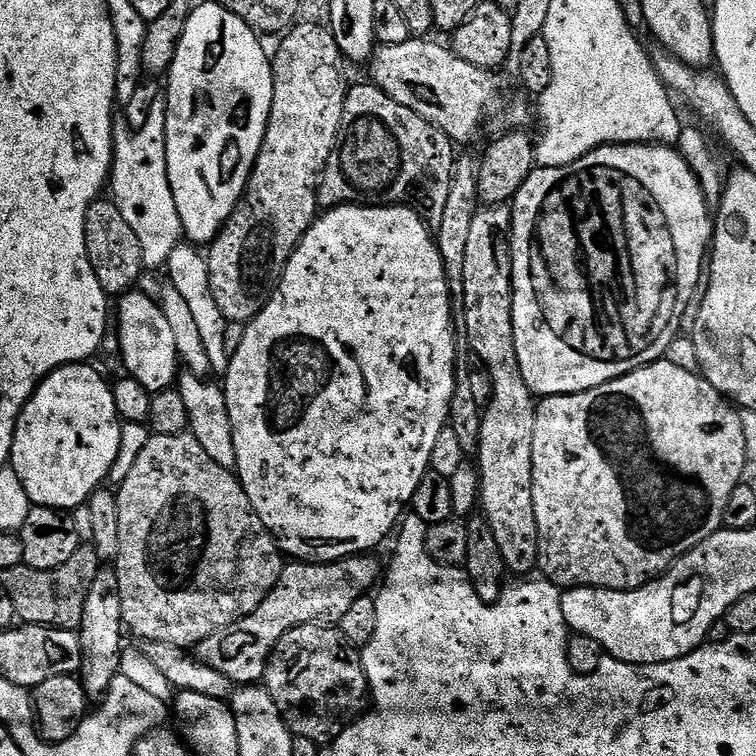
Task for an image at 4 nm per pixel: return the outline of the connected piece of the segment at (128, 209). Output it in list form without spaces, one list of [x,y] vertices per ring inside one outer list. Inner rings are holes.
[[[149,114],[143,126],[135,130],[117,131],[114,136],[112,170],[110,173],[110,199],[122,210],[122,218],[130,225],[130,230],[138,237],[138,246],[142,246],[142,258],[145,269],[163,269],[167,265],[171,252],[181,243],[182,229],[178,218],[178,206],[174,206],[174,194],[170,190],[170,178],[166,166],[166,118],[163,114]]]

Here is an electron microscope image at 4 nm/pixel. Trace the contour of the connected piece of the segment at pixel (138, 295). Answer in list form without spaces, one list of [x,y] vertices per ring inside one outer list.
[[[133,290],[125,292],[119,297],[118,303],[114,308],[114,336],[120,339],[120,356],[124,359],[123,370],[129,377],[132,377],[144,387],[148,393],[155,394],[173,387],[178,378],[178,367],[180,363],[180,355],[174,346],[174,337],[170,331],[170,326],[166,322],[166,314],[162,314],[159,303],[155,299],[152,300],[146,293],[141,290]]]

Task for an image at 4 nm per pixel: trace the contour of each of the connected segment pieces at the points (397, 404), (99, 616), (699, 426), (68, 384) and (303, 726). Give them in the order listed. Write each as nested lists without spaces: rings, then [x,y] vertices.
[[[341,204],[337,207],[327,209],[323,214],[317,215],[312,224],[306,230],[306,234],[298,242],[294,254],[286,262],[284,272],[280,275],[280,280],[276,283],[275,290],[272,291],[272,297],[268,299],[264,309],[253,318],[247,321],[244,333],[242,334],[242,346],[228,362],[228,371],[223,373],[222,389],[225,394],[226,406],[229,407],[230,423],[233,426],[233,444],[234,458],[236,459],[236,479],[246,490],[246,498],[250,498],[250,506],[254,506],[254,514],[266,526],[266,530],[276,539],[276,545],[285,557],[291,558],[296,562],[315,562],[317,564],[328,564],[332,560],[344,560],[348,556],[359,556],[361,554],[371,553],[372,548],[376,548],[384,539],[393,535],[394,529],[401,523],[406,509],[411,505],[414,498],[414,490],[418,490],[418,482],[430,471],[432,463],[430,462],[430,450],[434,450],[434,442],[438,439],[438,434],[449,427],[448,415],[450,414],[450,402],[454,386],[456,385],[456,332],[452,329],[452,319],[454,313],[452,310],[452,291],[448,288],[448,279],[442,266],[442,258],[438,254],[433,233],[430,231],[424,219],[412,208],[405,208],[398,204],[386,204],[383,206],[365,206],[363,204]]]
[[[97,578],[86,594],[86,608],[82,610],[82,622],[78,629],[81,640],[82,662],[78,679],[84,685],[84,693],[89,698],[102,698],[108,692],[114,678],[121,675],[120,639],[126,636],[122,618],[122,602],[115,578]]]
[[[661,358],[653,364],[635,368],[625,376],[594,386],[585,392],[575,392],[569,396],[546,396],[537,403],[534,418],[534,458],[532,459],[532,497],[534,498],[534,518],[538,522],[538,565],[543,579],[551,580],[561,589],[570,588],[613,588],[626,592],[630,588],[640,588],[651,580],[664,575],[676,561],[681,560],[690,550],[694,550],[706,538],[721,531],[726,514],[726,501],[734,486],[745,479],[744,471],[750,468],[745,431],[742,430],[740,412],[704,379],[699,371],[691,372],[674,366],[673,362]]]
[[[91,363],[67,364],[61,368],[55,368],[47,378],[37,386],[32,397],[26,402],[26,406],[20,411],[20,416],[16,420],[16,429],[12,439],[12,455],[10,466],[14,474],[18,474],[18,479],[22,481],[22,490],[26,490],[29,500],[38,508],[55,508],[57,510],[73,510],[87,505],[89,498],[94,495],[97,489],[108,480],[110,470],[114,466],[114,458],[118,456],[118,442],[120,441],[120,426],[122,419],[116,412],[114,396],[112,394],[111,383],[103,380],[98,373],[92,369]]]
[[[303,624],[288,633],[278,641],[274,646],[274,650],[268,659],[268,665],[264,671],[264,678],[262,681],[263,687],[268,693],[268,699],[271,703],[275,704],[276,711],[284,719],[284,724],[293,736],[301,736],[302,738],[310,738],[310,742],[327,746],[336,739],[337,736],[342,734],[342,730],[346,730],[356,720],[359,720],[364,715],[366,709],[370,704],[370,693],[368,690],[368,679],[366,678],[366,670],[364,669],[364,661],[361,653],[357,649],[348,644],[347,638],[340,632],[339,627],[325,626],[322,624]]]

